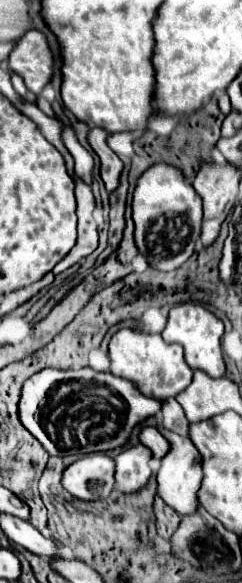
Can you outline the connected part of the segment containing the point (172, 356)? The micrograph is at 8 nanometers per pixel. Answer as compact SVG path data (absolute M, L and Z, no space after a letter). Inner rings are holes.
M120 329L110 339L110 373L132 381L146 397L166 401L184 391L192 381L192 367L184 359L184 349L178 343L166 343L160 333L148 335L136 329Z

